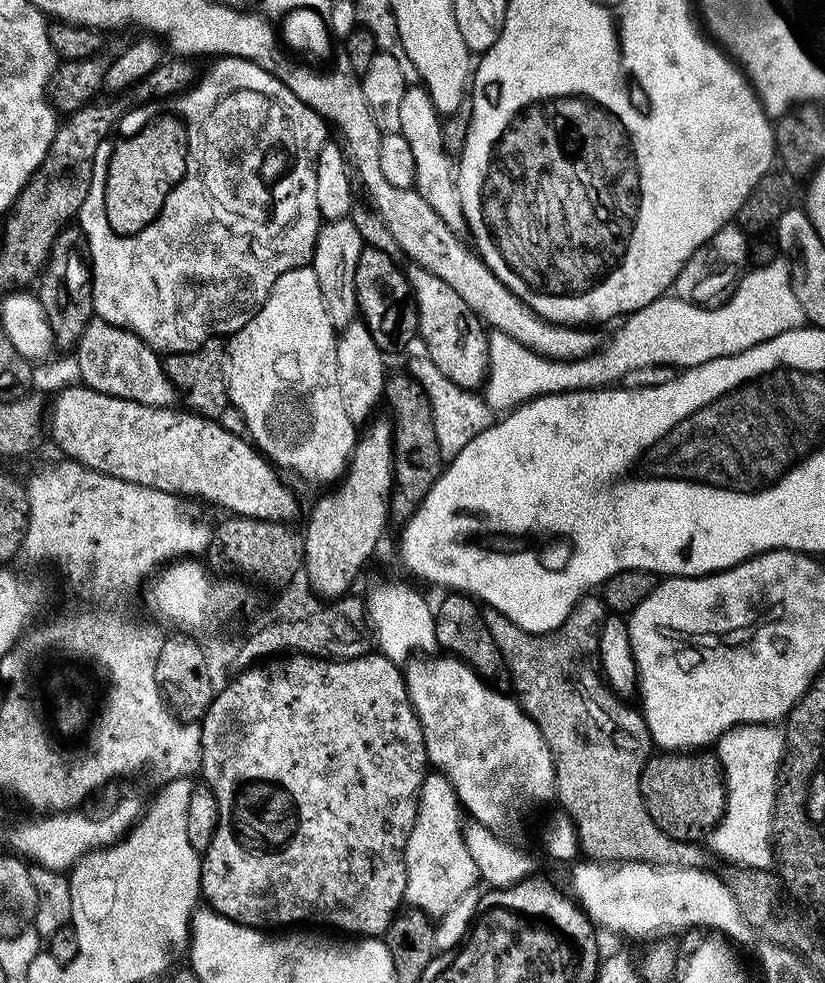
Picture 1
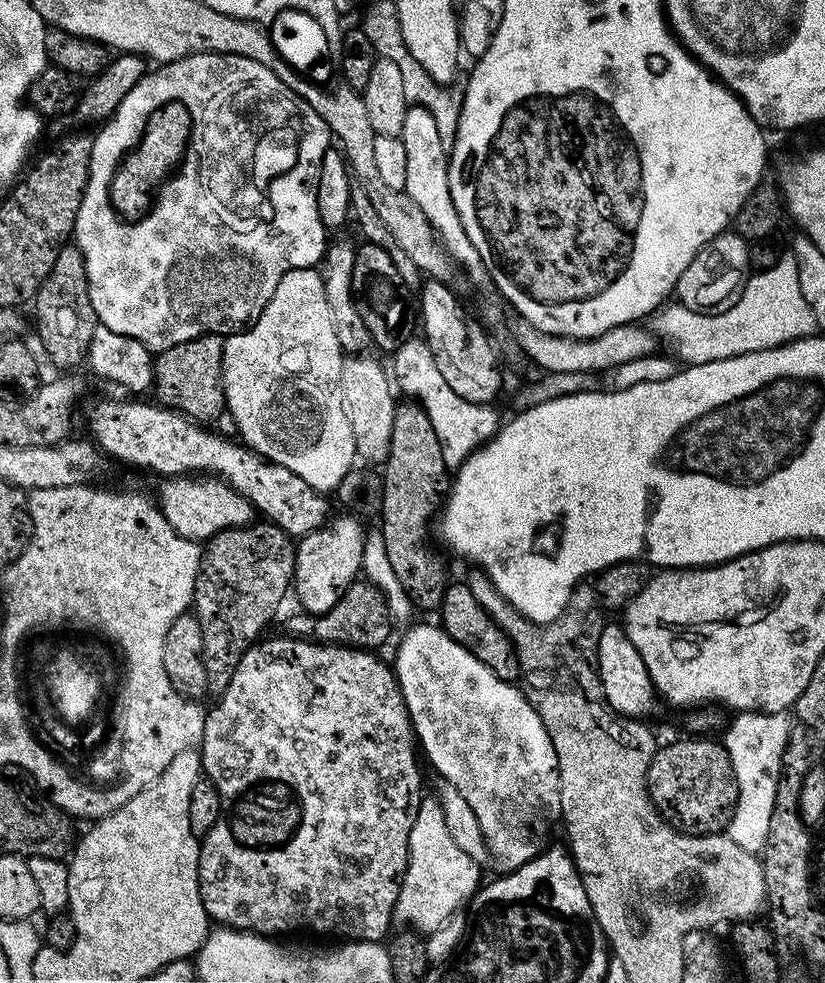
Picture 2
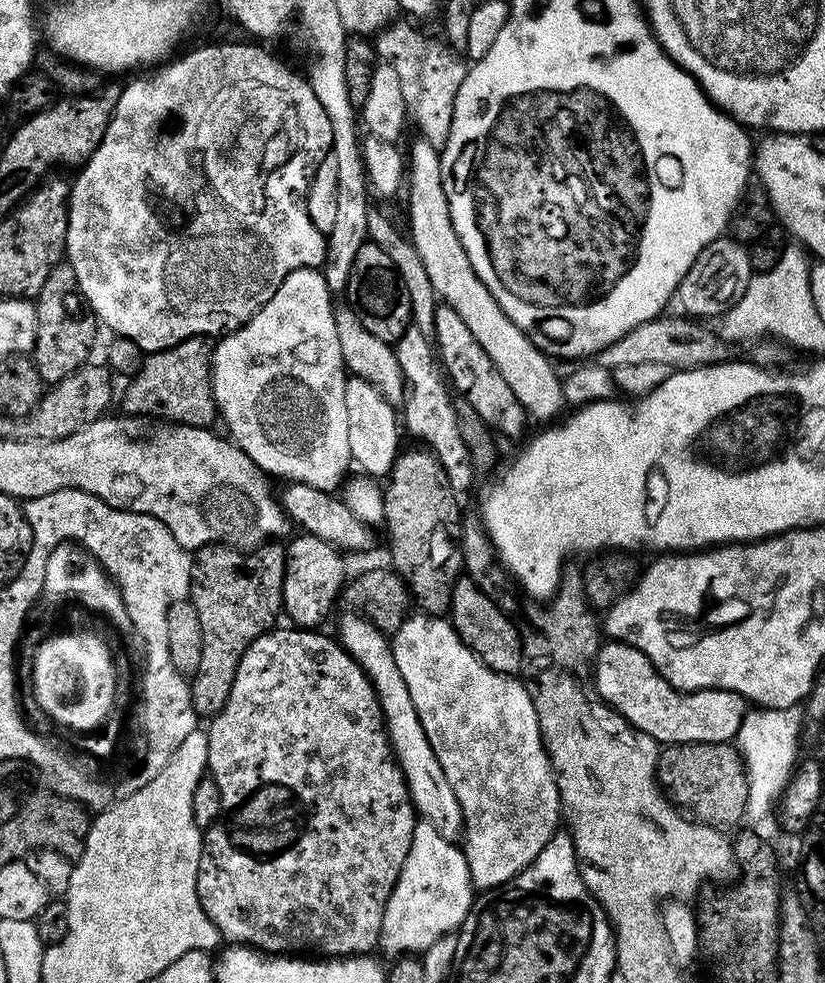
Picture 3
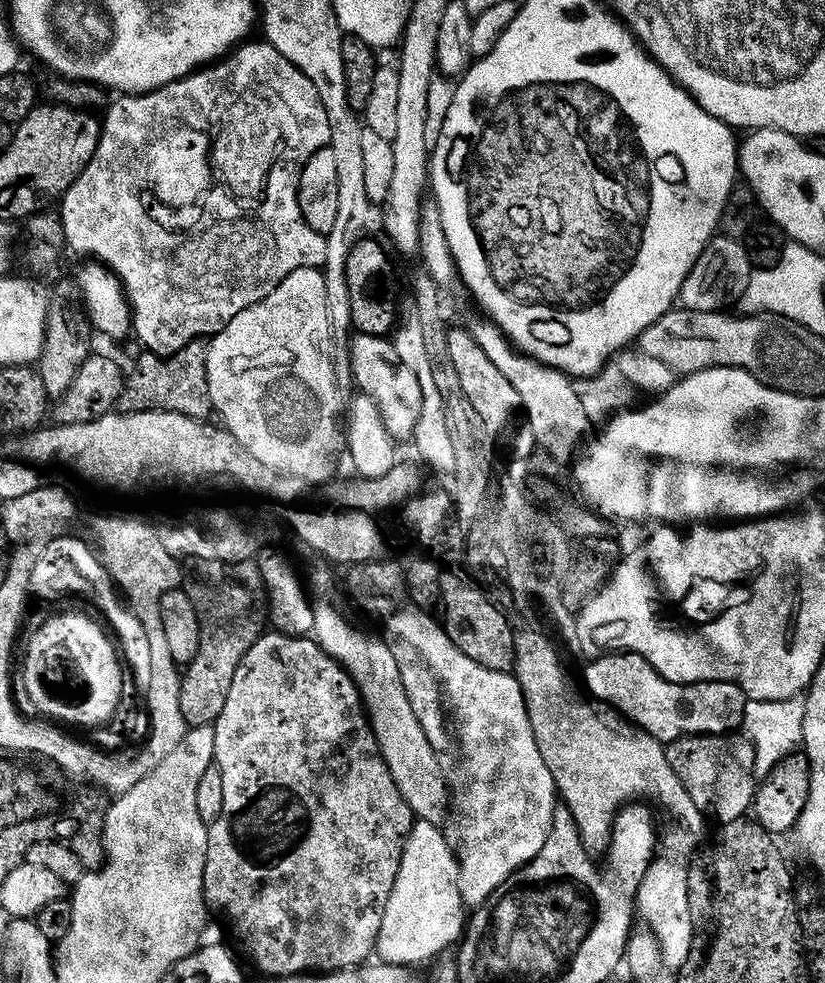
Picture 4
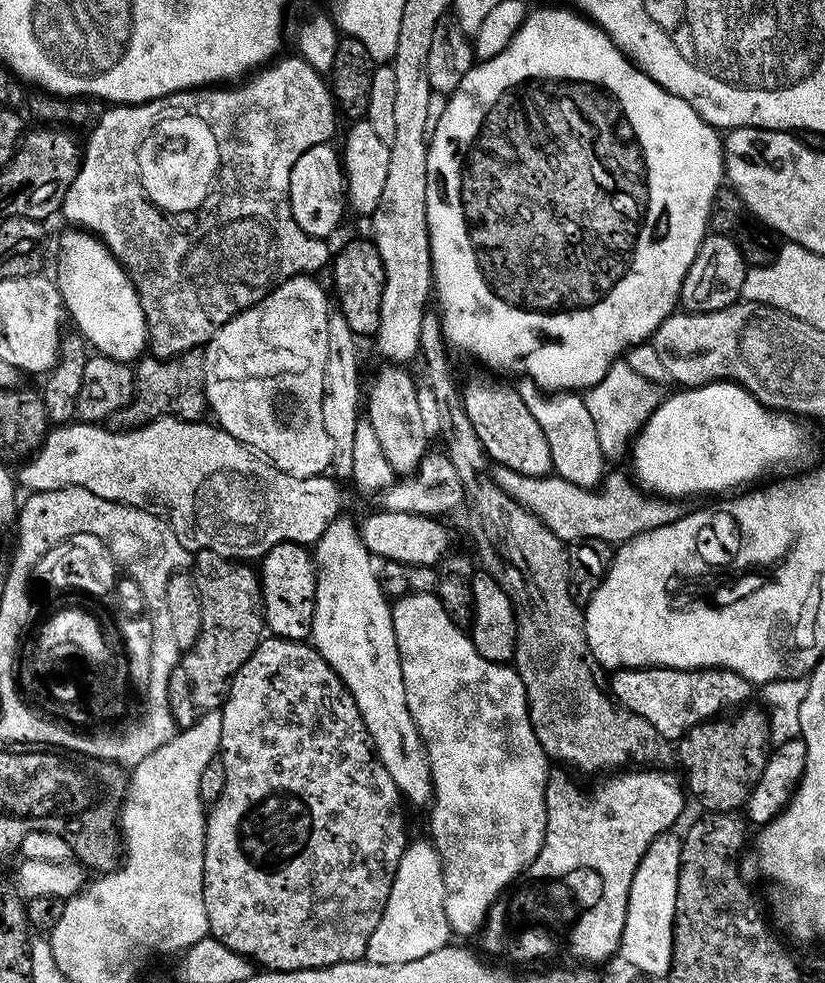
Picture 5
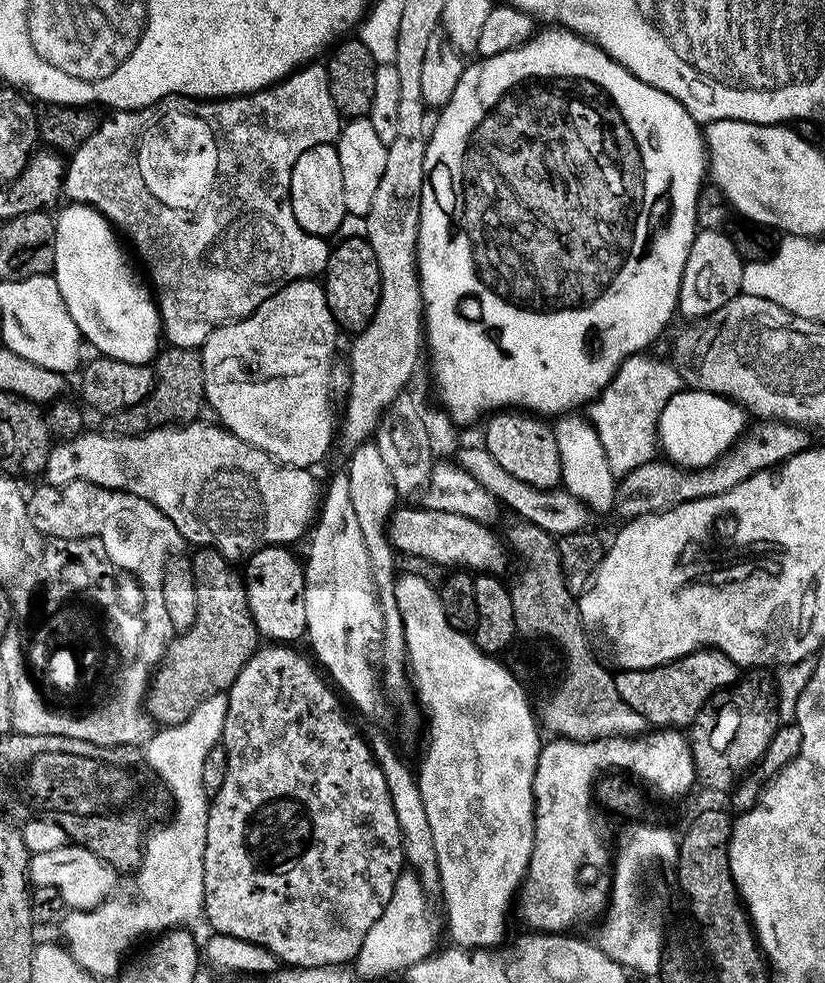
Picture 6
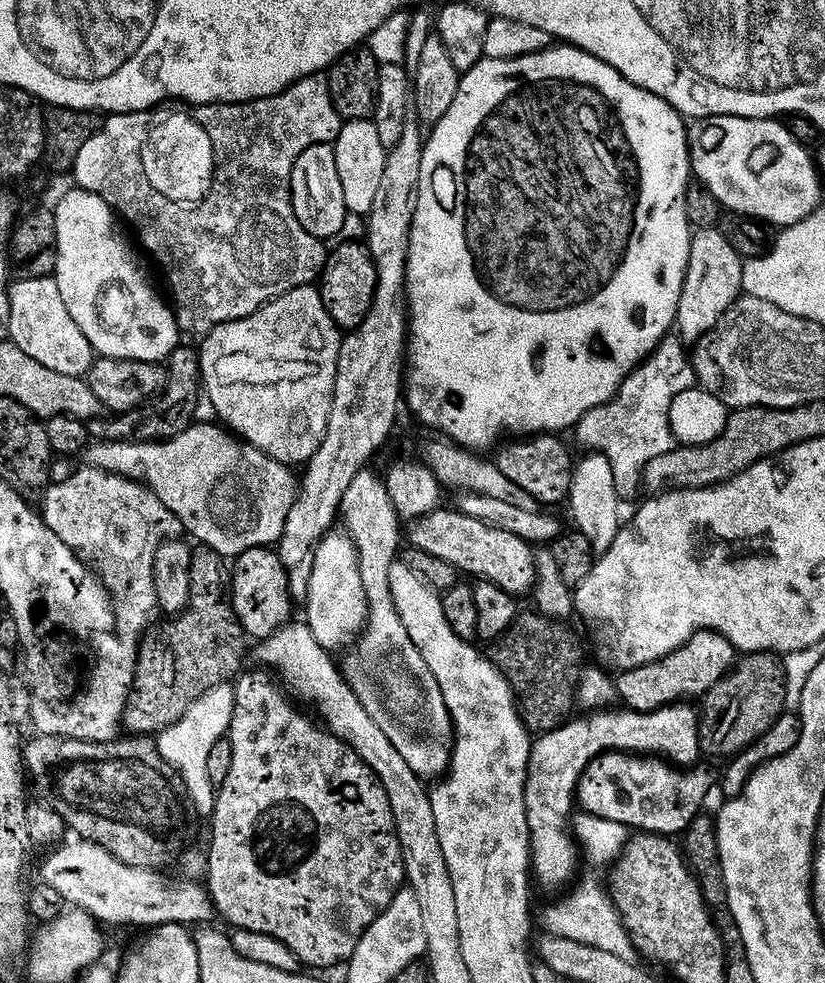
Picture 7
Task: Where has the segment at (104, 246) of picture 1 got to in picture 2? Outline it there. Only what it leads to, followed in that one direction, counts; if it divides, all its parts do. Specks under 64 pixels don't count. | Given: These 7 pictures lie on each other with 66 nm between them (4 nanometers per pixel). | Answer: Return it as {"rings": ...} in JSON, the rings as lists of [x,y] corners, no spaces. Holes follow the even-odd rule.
{"rings":[[[203,52],[202,54],[194,54],[193,56],[187,56],[186,58],[182,58],[181,60],[175,60],[174,62],[170,62],[169,64],[161,64],[155,70],[157,72],[149,71],[141,80],[138,82],[138,86],[134,86],[134,90],[130,90],[130,94],[126,94],[126,98],[120,103],[118,106],[118,110],[111,117],[111,119],[105,121],[100,127],[100,131],[98,134],[95,133],[93,137],[93,146],[90,154],[89,160],[89,178],[88,184],[85,186],[85,194],[82,198],[81,208],[78,210],[76,229],[74,231],[74,244],[77,248],[80,249],[81,256],[84,259],[85,264],[85,276],[88,279],[88,290],[89,290],[89,298],[90,302],[93,303],[93,308],[95,314],[97,314],[97,318],[99,323],[103,325],[103,327],[109,328],[110,330],[114,330],[114,334],[126,334],[126,338],[134,338],[138,342],[142,342],[142,346],[146,346],[149,352],[153,354],[159,354],[161,352],[166,351],[170,346],[178,346],[182,342],[190,342],[194,338],[198,338],[199,336],[210,336],[213,334],[231,334],[233,332],[239,332],[245,326],[252,323],[252,321],[256,320],[261,314],[262,310],[267,306],[270,302],[270,298],[274,298],[274,290],[278,290],[278,282],[282,282],[282,278],[285,274],[291,270],[291,268],[316,268],[317,265],[321,263],[324,259],[324,254],[326,251],[326,239],[324,240],[324,235],[326,235],[326,229],[324,223],[322,222],[322,218],[318,218],[318,202],[316,201],[316,183],[318,182],[318,178],[320,177],[320,167],[322,166],[322,158],[326,154],[326,150],[330,146],[330,133],[328,130],[328,124],[322,117],[319,116],[318,113],[314,110],[314,106],[310,106],[307,104],[303,98],[301,98],[298,93],[294,90],[290,90],[290,86],[286,86],[286,82],[282,82],[277,76],[275,76],[270,69],[266,66],[262,66],[260,68],[260,72],[256,72],[256,76],[248,76],[248,88],[244,88],[244,92],[232,92],[232,96],[228,96],[228,57],[230,54],[214,54],[213,52]],[[190,82],[196,82],[196,104],[194,106],[186,106],[186,96],[182,98],[182,92],[188,92],[190,90],[190,86],[194,86],[194,84],[190,84]],[[172,102],[182,102],[182,105],[186,106],[186,108],[190,112],[190,118],[192,119],[192,134],[191,139],[188,142],[188,146],[184,152],[183,160],[180,161],[178,167],[175,169],[174,174],[168,176],[166,180],[162,184],[160,184],[158,191],[154,196],[154,203],[148,209],[145,214],[138,216],[124,216],[118,212],[118,210],[112,208],[111,204],[111,180],[115,176],[116,168],[119,167],[123,158],[131,152],[133,148],[136,147],[136,144],[140,140],[140,136],[143,134],[144,127],[146,126],[147,119],[150,118],[151,114],[154,111],[158,110],[159,107],[166,106],[167,103]],[[196,196],[196,208],[192,208],[192,198]],[[196,228],[196,248],[192,246],[190,248],[190,240],[192,240],[192,236],[190,234],[186,234],[186,238],[182,236],[180,238],[180,232],[192,232]],[[186,240],[186,242],[184,242]],[[196,308],[200,308],[200,310],[196,310]],[[196,314],[202,314],[202,318],[200,320],[196,320]],[[198,322],[198,324],[196,324]]]}

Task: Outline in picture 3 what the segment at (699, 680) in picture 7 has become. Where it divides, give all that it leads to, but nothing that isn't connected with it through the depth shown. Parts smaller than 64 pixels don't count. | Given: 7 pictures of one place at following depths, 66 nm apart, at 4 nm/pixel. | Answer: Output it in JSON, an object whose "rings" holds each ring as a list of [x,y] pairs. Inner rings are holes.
{"rings":[[[609,639],[607,642],[601,643],[600,651],[596,653],[594,661],[594,679],[596,682],[596,693],[604,699],[608,705],[615,710],[622,718],[626,718],[628,723],[640,732],[650,734],[650,738],[654,738],[661,745],[669,744],[726,744],[735,741],[738,730],[742,726],[742,722],[746,718],[746,714],[750,710],[749,701],[745,700],[742,694],[738,694],[734,690],[718,690],[717,688],[703,688],[702,690],[694,690],[693,692],[682,692],[680,689],[670,686],[670,682],[666,682],[666,678],[662,678],[662,674],[650,662],[650,658],[646,658],[646,654],[642,654],[642,650],[638,650],[634,646],[622,643],[621,640]]]}

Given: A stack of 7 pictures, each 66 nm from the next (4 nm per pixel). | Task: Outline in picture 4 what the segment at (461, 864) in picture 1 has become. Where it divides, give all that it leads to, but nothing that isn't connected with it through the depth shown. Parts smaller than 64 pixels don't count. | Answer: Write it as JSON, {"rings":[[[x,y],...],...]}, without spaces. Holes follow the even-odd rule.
{"rings":[[[416,820],[415,823],[413,823],[410,834],[406,838],[406,842],[404,843],[402,862],[398,866],[398,878],[394,878],[394,890],[390,890],[390,898],[386,902],[386,914],[382,914],[382,926],[378,930],[375,955],[383,962],[407,966],[415,966],[414,964],[420,964],[423,960],[425,960],[425,962],[431,962],[435,960],[441,952],[451,949],[453,945],[459,941],[465,927],[466,906],[458,894],[458,862],[454,858],[454,854],[450,850],[450,846],[446,842],[446,838],[441,829],[437,827],[437,825],[426,822],[425,820]]]}

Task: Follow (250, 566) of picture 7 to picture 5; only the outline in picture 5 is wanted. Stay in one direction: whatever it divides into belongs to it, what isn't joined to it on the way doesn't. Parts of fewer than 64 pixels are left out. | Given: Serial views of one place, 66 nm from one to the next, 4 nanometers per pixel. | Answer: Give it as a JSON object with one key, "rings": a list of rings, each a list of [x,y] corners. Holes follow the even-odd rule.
{"rings":[[[282,542],[262,557],[258,564],[262,615],[267,631],[281,640],[307,641],[314,622],[316,562],[303,544]],[[260,567],[260,568],[259,568]]]}

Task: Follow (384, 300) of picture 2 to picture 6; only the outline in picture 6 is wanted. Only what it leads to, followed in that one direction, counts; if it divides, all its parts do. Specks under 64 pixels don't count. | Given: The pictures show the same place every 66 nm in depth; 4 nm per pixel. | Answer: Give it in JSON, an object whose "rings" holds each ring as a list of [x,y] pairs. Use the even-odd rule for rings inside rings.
{"rings":[[[363,235],[348,236],[337,248],[335,245],[328,253],[328,265],[324,267],[322,283],[337,329],[344,331],[345,328],[349,334],[366,330],[370,318],[374,318],[374,310],[378,310],[380,297],[378,258],[368,239]]]}

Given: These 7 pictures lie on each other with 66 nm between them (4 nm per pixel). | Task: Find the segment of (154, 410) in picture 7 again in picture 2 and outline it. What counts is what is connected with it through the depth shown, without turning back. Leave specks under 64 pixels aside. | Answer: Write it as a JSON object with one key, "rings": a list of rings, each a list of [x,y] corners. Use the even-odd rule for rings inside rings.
{"rings":[[[220,334],[199,336],[190,342],[170,346],[154,360],[155,399],[165,408],[172,408],[197,422],[215,422],[226,410],[224,403],[224,373],[220,364],[224,361],[225,337]]]}

